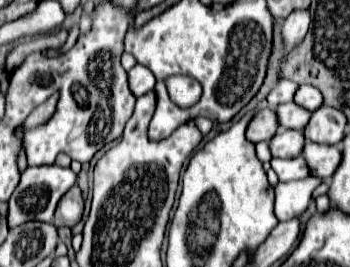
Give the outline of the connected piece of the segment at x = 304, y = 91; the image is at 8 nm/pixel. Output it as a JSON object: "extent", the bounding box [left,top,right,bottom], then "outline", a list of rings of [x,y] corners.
{"extent":[294,85,322,111],"outline":[[[300,85],[294,95],[294,103],[308,109],[308,111],[314,111],[322,105],[322,95],[318,93],[318,89],[314,89],[310,85]]]}

